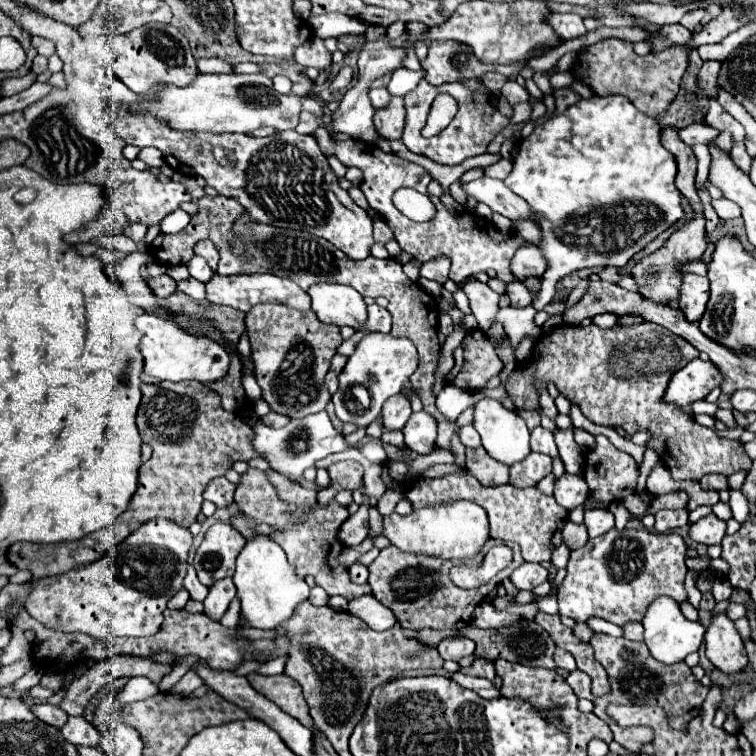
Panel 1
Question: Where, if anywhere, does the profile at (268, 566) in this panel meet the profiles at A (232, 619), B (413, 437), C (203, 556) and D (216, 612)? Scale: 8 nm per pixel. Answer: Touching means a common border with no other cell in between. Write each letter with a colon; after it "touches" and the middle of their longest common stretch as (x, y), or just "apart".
A: touches (240, 605)
B: apart
C: touches (236, 558)
D: touches (235, 586)

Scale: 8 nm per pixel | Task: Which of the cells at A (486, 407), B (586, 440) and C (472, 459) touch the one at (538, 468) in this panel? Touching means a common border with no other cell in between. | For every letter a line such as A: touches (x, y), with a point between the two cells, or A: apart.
A: touches (520, 459)
B: apart
C: touches (508, 474)

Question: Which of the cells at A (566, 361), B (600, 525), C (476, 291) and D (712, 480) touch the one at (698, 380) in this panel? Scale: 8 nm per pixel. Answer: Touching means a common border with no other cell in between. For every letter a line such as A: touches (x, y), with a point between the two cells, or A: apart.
A: touches (669, 382)
B: apart
C: apart
D: apart

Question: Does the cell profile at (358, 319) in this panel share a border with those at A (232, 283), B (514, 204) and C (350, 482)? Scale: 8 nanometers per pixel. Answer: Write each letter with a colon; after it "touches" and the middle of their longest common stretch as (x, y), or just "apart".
A: touches (310, 298)
B: apart
C: apart

